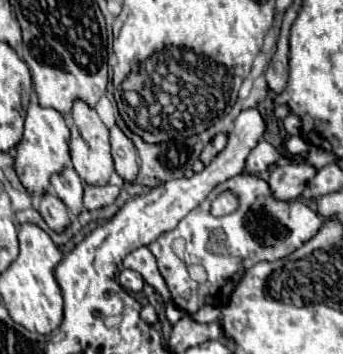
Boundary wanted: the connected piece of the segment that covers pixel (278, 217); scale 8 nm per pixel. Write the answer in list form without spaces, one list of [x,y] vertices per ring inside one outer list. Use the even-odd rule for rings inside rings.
[[[239,174],[219,184],[203,204],[199,204],[179,222],[175,230],[163,234],[159,240],[149,244],[149,250],[157,258],[159,270],[169,286],[175,306],[185,312],[195,312],[205,304],[205,296],[207,304],[211,306],[223,306],[225,302],[229,302],[233,288],[251,266],[255,266],[261,260],[273,262],[285,258],[287,254],[303,246],[303,242],[311,240],[321,226],[323,226],[321,216],[301,200],[291,200],[291,204],[279,202],[271,196],[265,180],[259,180],[257,176],[251,174]],[[227,188],[237,192],[239,210],[235,214],[215,218],[209,212],[209,204],[219,192]],[[193,264],[199,264],[205,270],[207,274],[205,282],[195,282],[191,278],[189,266]]]

